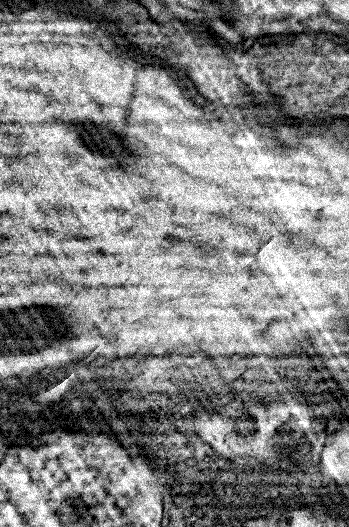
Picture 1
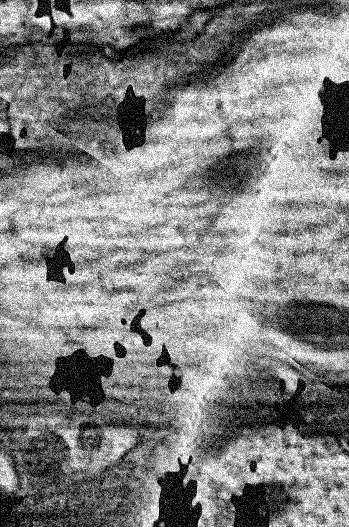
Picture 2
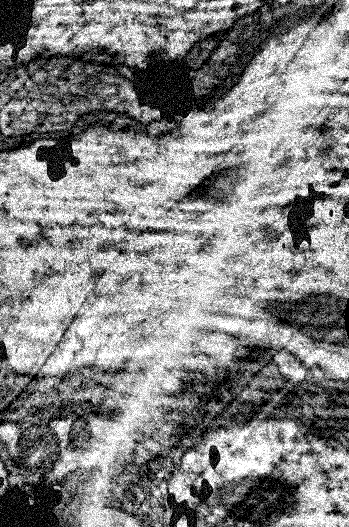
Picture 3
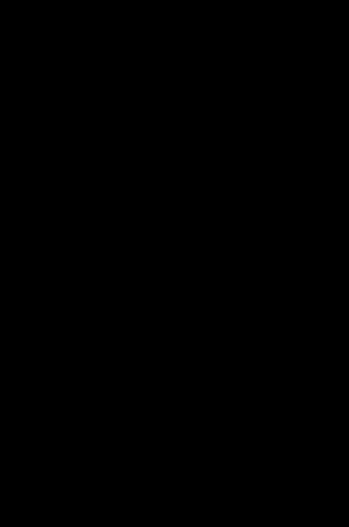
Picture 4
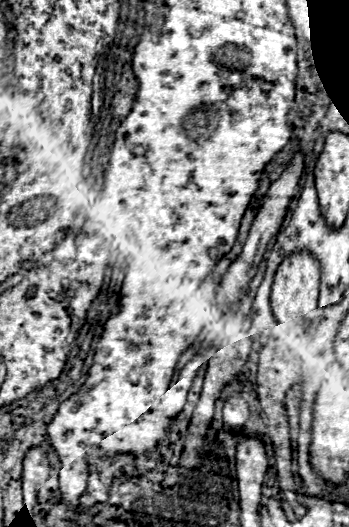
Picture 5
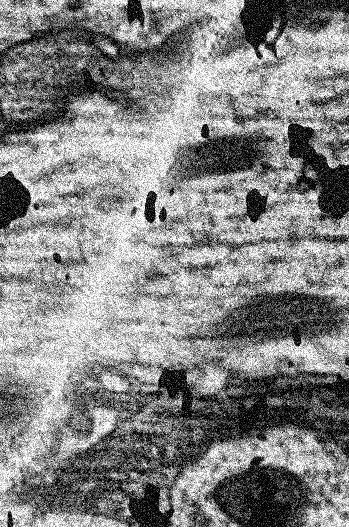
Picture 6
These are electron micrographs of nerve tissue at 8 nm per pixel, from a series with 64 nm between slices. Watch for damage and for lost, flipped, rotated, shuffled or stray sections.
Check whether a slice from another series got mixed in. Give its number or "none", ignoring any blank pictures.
5

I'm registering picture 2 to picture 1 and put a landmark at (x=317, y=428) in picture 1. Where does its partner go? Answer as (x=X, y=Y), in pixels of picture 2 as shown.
(x=19, y=438)

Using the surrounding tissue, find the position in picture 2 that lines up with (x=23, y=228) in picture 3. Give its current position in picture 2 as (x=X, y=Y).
(x=26, y=247)

